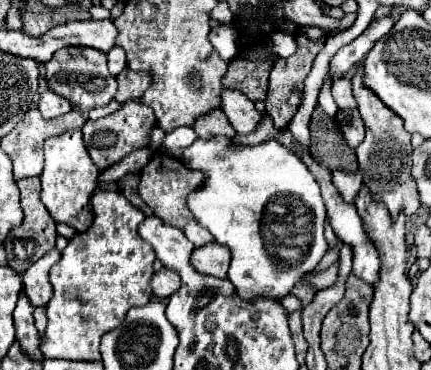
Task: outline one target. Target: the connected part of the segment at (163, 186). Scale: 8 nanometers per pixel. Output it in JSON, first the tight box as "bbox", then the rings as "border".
{"bbox":[137,153,213,247],"border":[[[157,153],[151,157],[151,161],[139,171],[139,187],[137,187],[137,193],[139,197],[155,211],[155,215],[159,219],[163,219],[167,225],[173,225],[173,227],[179,227],[187,239],[193,241],[195,247],[201,247],[201,245],[207,245],[213,241],[211,233],[207,233],[207,229],[199,227],[191,215],[191,211],[187,209],[187,203],[185,203],[185,197],[191,189],[199,187],[203,181],[203,173],[199,171],[189,171],[179,159],[173,159],[173,157],[167,157],[165,153]]]}

